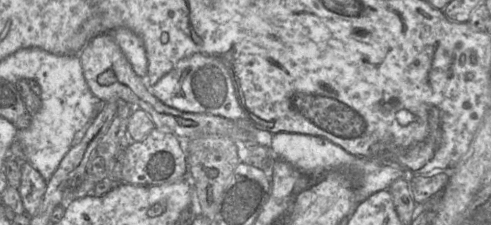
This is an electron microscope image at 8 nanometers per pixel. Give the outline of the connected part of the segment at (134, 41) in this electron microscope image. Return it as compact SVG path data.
M117 27L112 33L136 75L147 79L148 60L141 37L125 27Z

